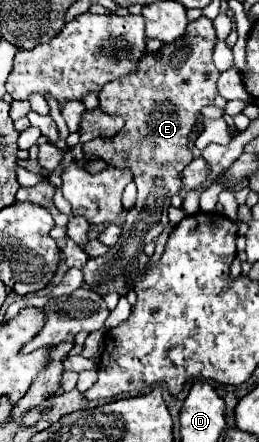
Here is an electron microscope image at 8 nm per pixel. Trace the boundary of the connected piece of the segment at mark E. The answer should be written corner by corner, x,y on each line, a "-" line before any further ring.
200,16
188,24
182,40
164,44
160,50
146,54
138,62
134,74
108,82
102,88
100,108
110,116
122,116
126,124
114,138
86,142
84,150
100,156
106,164
130,170
138,186
138,200
126,216
120,242
106,256
90,258
82,266
84,288
96,290
98,294
124,294
126,282
146,266
148,256
144,254
144,244
154,242
166,228
170,198
180,190
180,172
194,158
188,148
188,134
200,118
200,110
214,104
218,94
216,80
220,72
212,62
216,42
218,38
212,20

